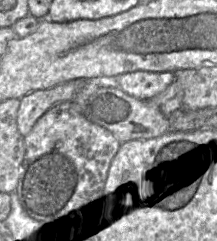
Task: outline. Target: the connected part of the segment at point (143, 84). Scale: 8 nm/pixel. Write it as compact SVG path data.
M135 71L121 74L112 81L124 93L138 100L151 100L175 79L173 72Z

